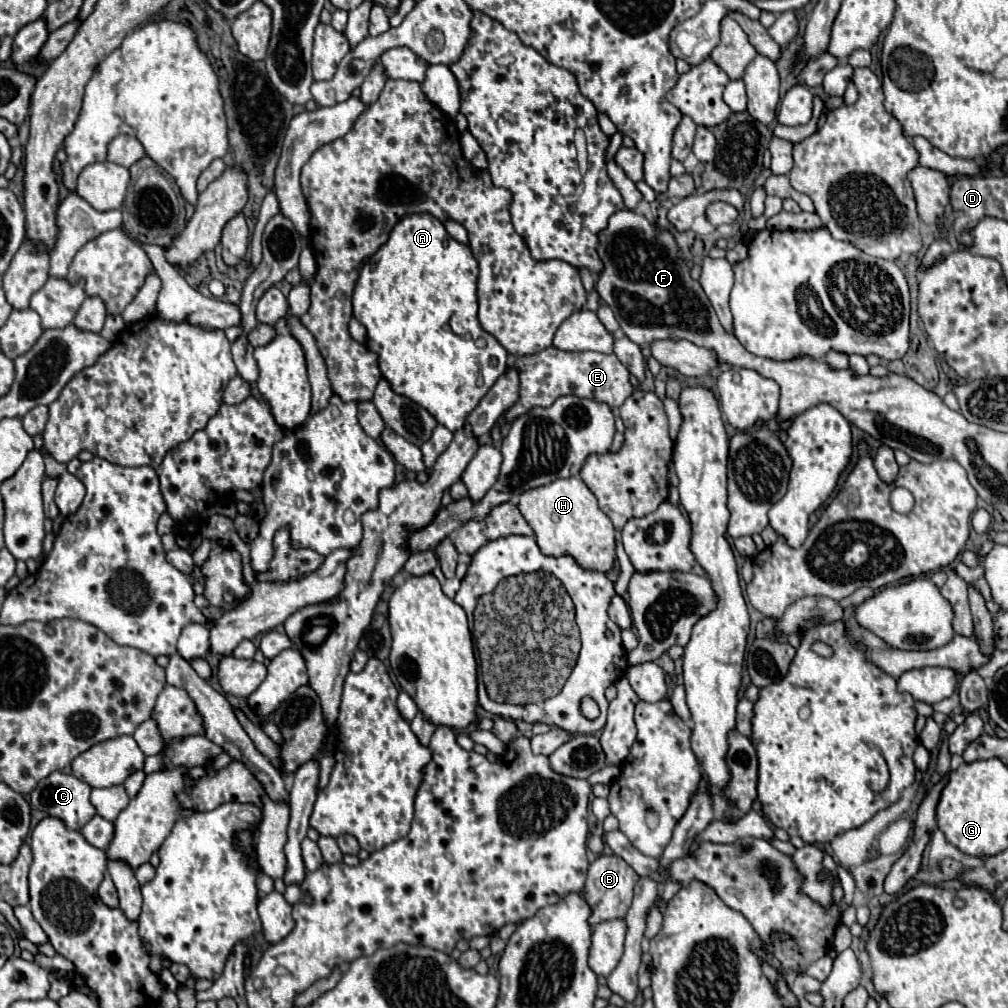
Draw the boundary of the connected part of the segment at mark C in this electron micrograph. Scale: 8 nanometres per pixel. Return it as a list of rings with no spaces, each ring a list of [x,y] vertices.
[[[54,771],[36,785],[36,789],[30,793],[30,803],[32,803],[32,807],[64,821],[64,825],[68,829],[80,831],[96,815],[96,807],[90,803],[90,791],[92,791],[92,787],[86,785],[84,781],[80,781],[78,777],[64,775],[62,771]]]

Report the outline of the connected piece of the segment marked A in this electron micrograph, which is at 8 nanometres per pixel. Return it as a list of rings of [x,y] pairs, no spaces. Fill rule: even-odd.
[[[422,213],[420,217],[402,217],[394,225],[388,241],[362,267],[352,294],[353,316],[368,329],[366,345],[378,355],[380,371],[392,389],[422,405],[452,433],[464,427],[466,415],[506,371],[508,351],[478,321],[476,283],[478,261],[470,247],[452,239],[440,219]],[[480,337],[488,341],[484,349],[472,345]]]

